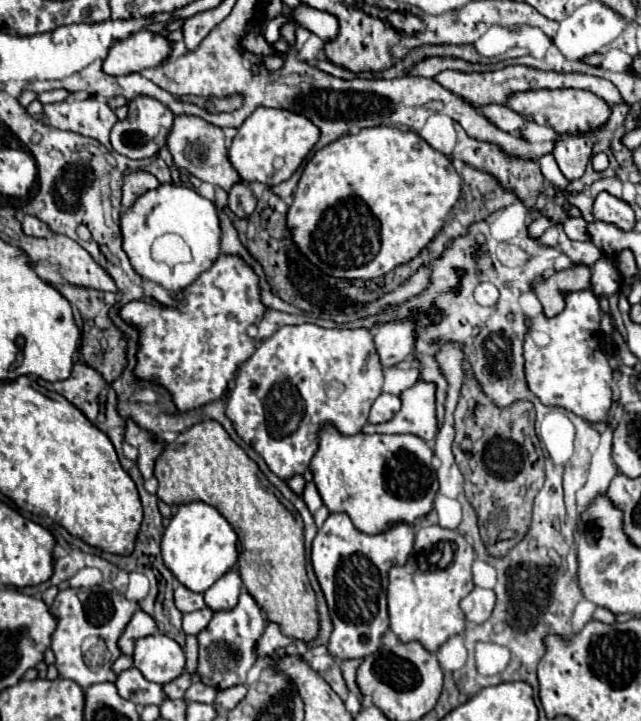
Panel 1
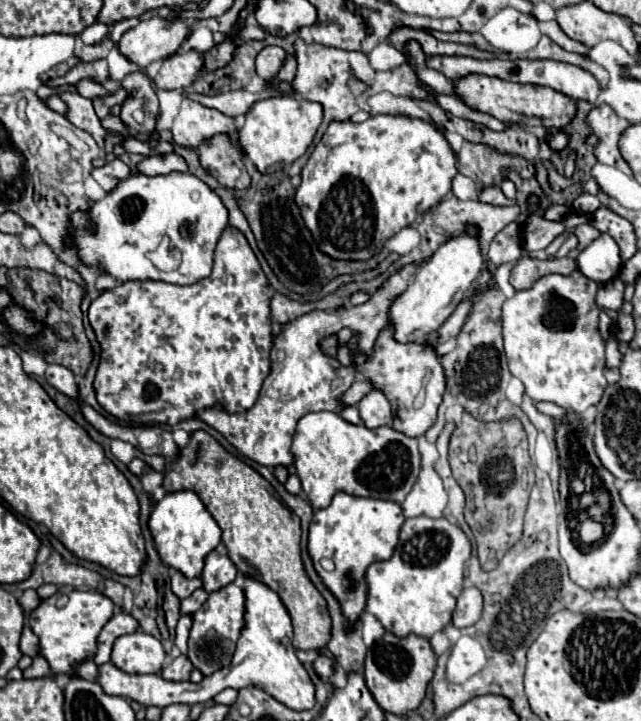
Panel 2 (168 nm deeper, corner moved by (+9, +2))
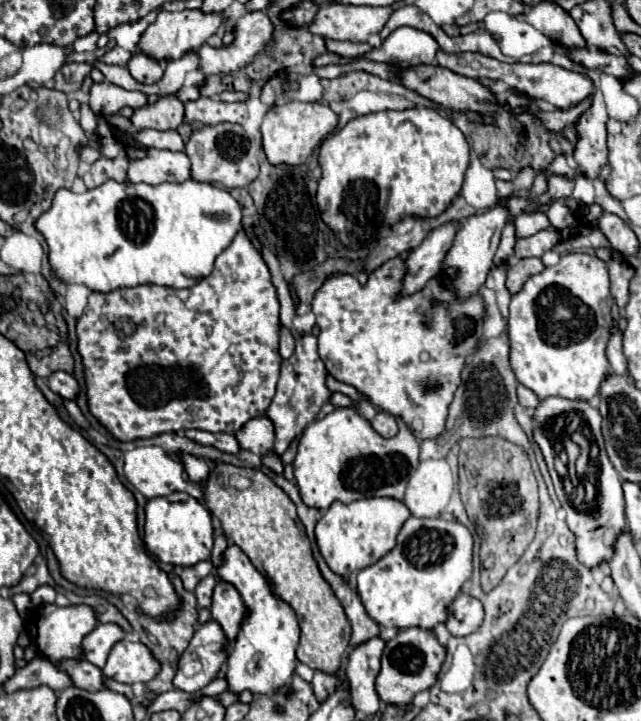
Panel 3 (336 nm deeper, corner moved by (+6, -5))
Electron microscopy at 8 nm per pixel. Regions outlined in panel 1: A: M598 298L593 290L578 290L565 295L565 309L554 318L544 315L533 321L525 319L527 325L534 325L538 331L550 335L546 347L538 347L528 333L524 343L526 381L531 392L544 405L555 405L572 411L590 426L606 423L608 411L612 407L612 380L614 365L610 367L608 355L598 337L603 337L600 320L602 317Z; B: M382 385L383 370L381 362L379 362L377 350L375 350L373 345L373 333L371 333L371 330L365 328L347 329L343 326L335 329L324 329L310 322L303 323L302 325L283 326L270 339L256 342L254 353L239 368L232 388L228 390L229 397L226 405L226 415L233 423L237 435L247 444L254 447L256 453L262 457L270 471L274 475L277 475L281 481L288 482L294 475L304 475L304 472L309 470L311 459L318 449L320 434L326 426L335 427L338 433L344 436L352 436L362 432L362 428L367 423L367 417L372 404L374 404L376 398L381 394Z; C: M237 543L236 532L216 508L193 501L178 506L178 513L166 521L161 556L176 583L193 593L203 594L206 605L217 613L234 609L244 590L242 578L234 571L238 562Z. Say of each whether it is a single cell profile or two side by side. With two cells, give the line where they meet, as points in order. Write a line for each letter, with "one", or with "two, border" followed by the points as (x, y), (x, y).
A: one
B: one
C: two, border (233, 569), (220, 576), (202, 593)

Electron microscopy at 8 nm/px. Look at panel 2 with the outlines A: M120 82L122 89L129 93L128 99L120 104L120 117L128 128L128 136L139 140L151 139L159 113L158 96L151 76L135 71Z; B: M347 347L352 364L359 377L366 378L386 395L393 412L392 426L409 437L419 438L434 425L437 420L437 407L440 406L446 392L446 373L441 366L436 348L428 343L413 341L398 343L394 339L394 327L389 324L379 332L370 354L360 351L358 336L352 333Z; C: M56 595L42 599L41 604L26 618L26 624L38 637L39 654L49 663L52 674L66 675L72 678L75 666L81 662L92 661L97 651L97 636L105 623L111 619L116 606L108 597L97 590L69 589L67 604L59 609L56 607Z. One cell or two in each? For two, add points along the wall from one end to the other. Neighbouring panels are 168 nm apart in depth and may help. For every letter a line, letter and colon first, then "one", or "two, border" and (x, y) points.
A: one
B: one
C: one

